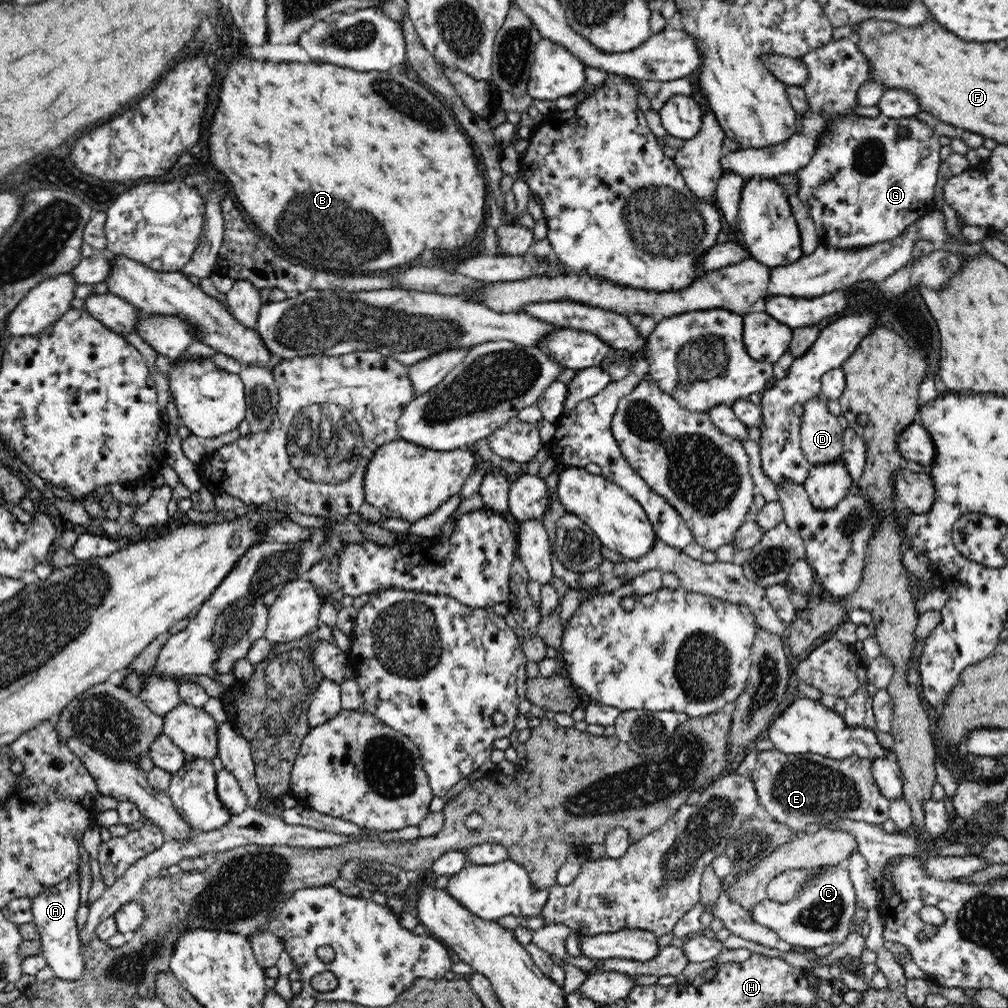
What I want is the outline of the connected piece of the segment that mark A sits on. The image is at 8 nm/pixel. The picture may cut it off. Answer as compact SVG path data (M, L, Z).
M72 873L68 878L55 886L44 890L42 894L32 899L34 923L40 933L42 945L41 954L46 958L47 966L54 971L58 979L75 981L86 974L86 963L82 957L79 941L79 930L76 927L76 913L80 906L80 877Z

